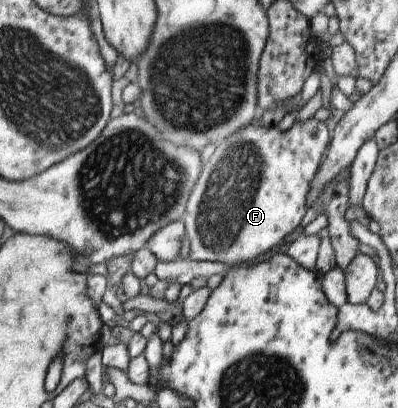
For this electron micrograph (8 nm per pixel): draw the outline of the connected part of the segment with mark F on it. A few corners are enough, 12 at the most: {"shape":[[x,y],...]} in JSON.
{"shape":[[252,120],[181,215],[190,260],[234,265],[302,223],[326,124]]}

